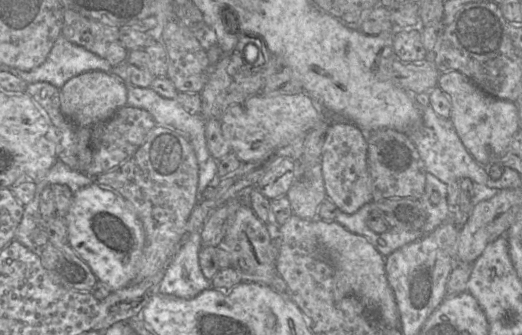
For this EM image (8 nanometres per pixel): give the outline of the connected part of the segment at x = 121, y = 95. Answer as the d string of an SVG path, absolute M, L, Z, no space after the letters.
M87 71L69 79L60 88L62 113L73 124L77 138L79 171L86 171L92 162L91 132L95 125L110 119L116 111L127 105L127 88L111 72Z

